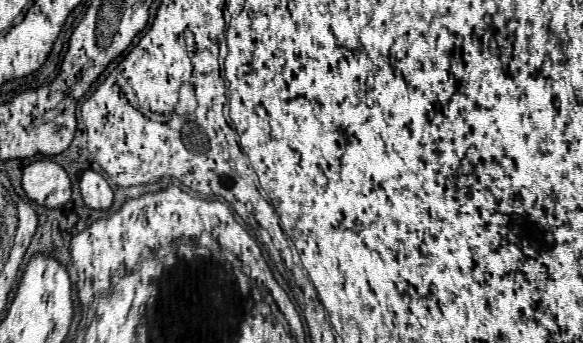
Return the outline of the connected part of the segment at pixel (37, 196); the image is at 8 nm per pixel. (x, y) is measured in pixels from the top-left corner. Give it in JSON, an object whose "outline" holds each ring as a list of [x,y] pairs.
{"outline":[[[48,158],[36,160],[22,170],[22,188],[30,200],[46,208],[64,206],[72,194],[72,184],[64,168]]]}

